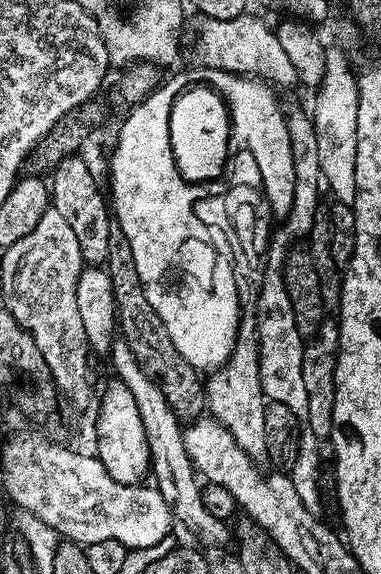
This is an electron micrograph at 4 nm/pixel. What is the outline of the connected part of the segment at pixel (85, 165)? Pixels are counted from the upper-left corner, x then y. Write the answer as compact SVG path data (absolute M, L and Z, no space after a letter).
M82 155L66 157L53 167L52 174L54 178L49 178L48 181L52 208L64 215L65 222L76 233L83 262L91 266L101 266L108 255L112 213L103 190L102 193L98 190L98 181L94 178L89 163L82 158Z

